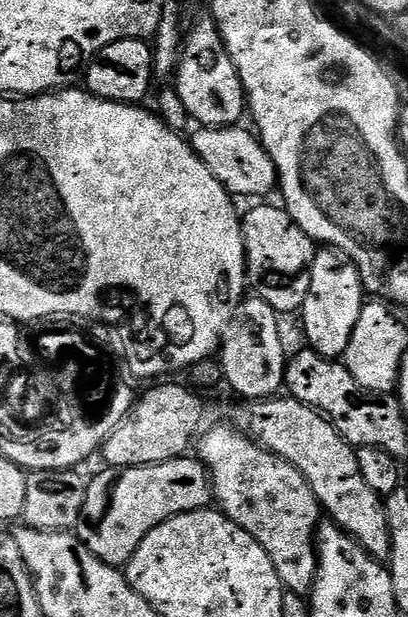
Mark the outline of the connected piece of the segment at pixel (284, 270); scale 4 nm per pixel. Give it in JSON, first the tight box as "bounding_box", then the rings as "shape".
{"bounding_box":[240,206,316,315],"shape":[[[258,206],[245,211],[240,230],[247,262],[246,278],[255,297],[281,315],[303,309],[309,293],[308,270],[316,253],[315,241],[293,222],[287,209],[280,206]]]}

